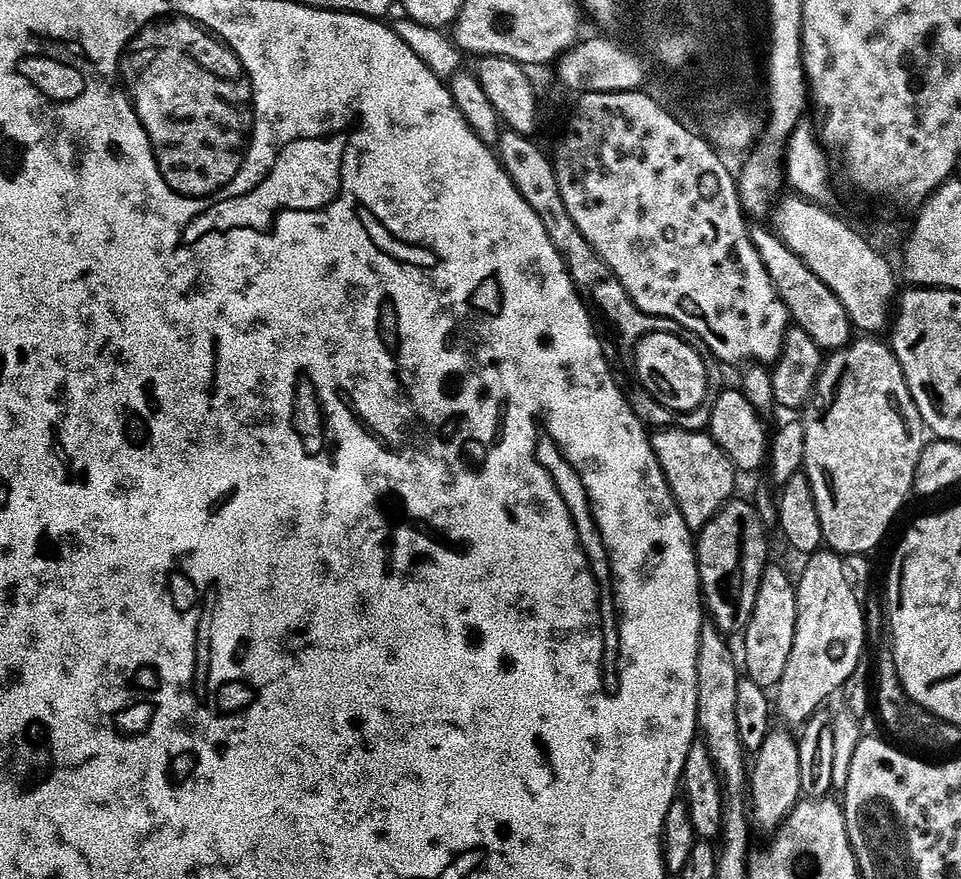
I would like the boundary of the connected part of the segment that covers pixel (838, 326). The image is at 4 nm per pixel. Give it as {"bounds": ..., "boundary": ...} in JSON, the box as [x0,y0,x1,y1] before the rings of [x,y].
{"bounds":[751,227,852,354],"boundary":[[[753,227],[751,233],[754,246],[788,308],[791,323],[810,334],[810,338],[814,338],[814,342],[818,342],[818,346],[828,354],[852,343],[852,319],[846,314],[846,306],[838,302],[834,290],[830,290],[830,286],[826,286],[826,282],[822,282],[822,278],[818,278],[818,274],[814,274],[814,270],[810,270],[810,266],[806,266],[806,262],[802,262],[802,258],[798,258],[798,254],[794,254],[794,250],[784,244],[771,227]]]}

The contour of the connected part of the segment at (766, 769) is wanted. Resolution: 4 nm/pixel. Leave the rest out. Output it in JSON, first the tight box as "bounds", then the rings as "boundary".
{"bounds":[750,730,802,834],"boundary":[[[774,730],[762,742],[762,750],[755,753],[754,767],[750,772],[750,816],[755,827],[769,834],[775,833],[788,819],[788,815],[796,809],[802,799],[802,769],[798,766],[798,750],[800,749],[797,737],[788,732]]]}

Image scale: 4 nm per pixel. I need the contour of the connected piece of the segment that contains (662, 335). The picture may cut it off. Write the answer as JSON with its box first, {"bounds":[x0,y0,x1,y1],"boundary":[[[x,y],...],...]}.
{"bounds":[636,330,708,412],"boundary":[[[653,330],[636,344],[636,376],[640,384],[672,412],[692,412],[708,396],[708,368],[704,360],[683,340],[683,335]]]}

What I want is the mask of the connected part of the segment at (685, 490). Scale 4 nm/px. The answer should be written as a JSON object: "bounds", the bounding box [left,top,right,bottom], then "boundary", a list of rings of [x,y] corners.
{"bounds":[650,428,738,534],"boundary":[[[668,428],[665,432],[653,431],[650,439],[684,519],[685,529],[693,534],[699,533],[733,499],[738,473],[732,459],[717,446],[707,431],[687,432],[684,428]]]}

